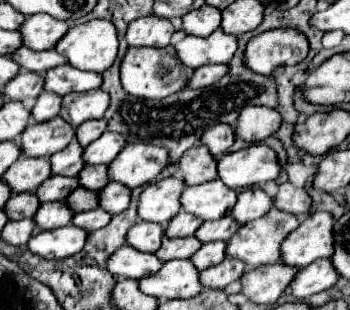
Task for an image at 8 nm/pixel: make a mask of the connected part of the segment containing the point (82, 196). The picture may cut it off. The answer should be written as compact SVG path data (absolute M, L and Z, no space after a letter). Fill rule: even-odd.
M73 189L69 195L67 195L67 205L71 207L71 211L89 211L89 209L95 209L99 207L97 203L97 191L89 191L89 189Z

